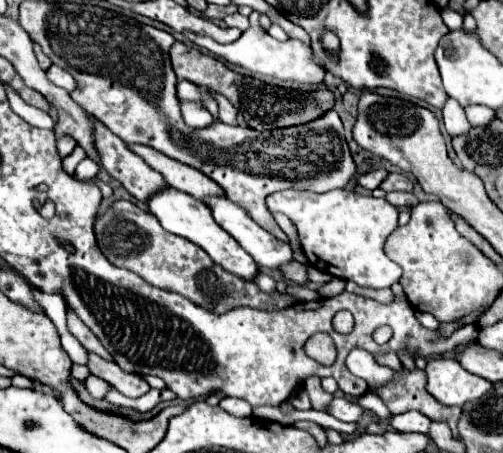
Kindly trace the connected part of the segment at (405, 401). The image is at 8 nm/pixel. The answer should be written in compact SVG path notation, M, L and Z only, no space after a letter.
M418 368L394 370L392 380L388 380L384 386L370 388L370 390L382 398L382 402L388 406L392 414L418 410L434 422L444 420L456 436L456 424L462 408L448 408L438 400L432 400L432 396L428 396L424 388L424 370L418 370Z

